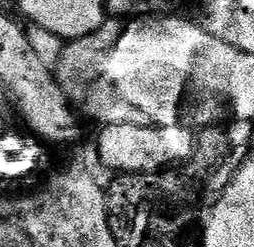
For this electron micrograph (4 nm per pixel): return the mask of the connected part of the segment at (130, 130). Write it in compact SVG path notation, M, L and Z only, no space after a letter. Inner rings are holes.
M107 125L100 130L99 153L109 169L121 169L122 174L156 173L188 162L195 152L195 133L181 125L152 129L134 125Z

